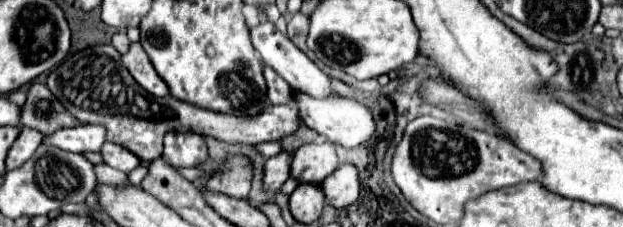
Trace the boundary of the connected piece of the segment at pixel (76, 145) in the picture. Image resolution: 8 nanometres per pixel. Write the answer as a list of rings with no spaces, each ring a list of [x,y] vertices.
[[[73,126],[55,130],[49,136],[43,136],[45,146],[57,146],[67,152],[99,152],[105,142],[105,128],[103,126]]]

